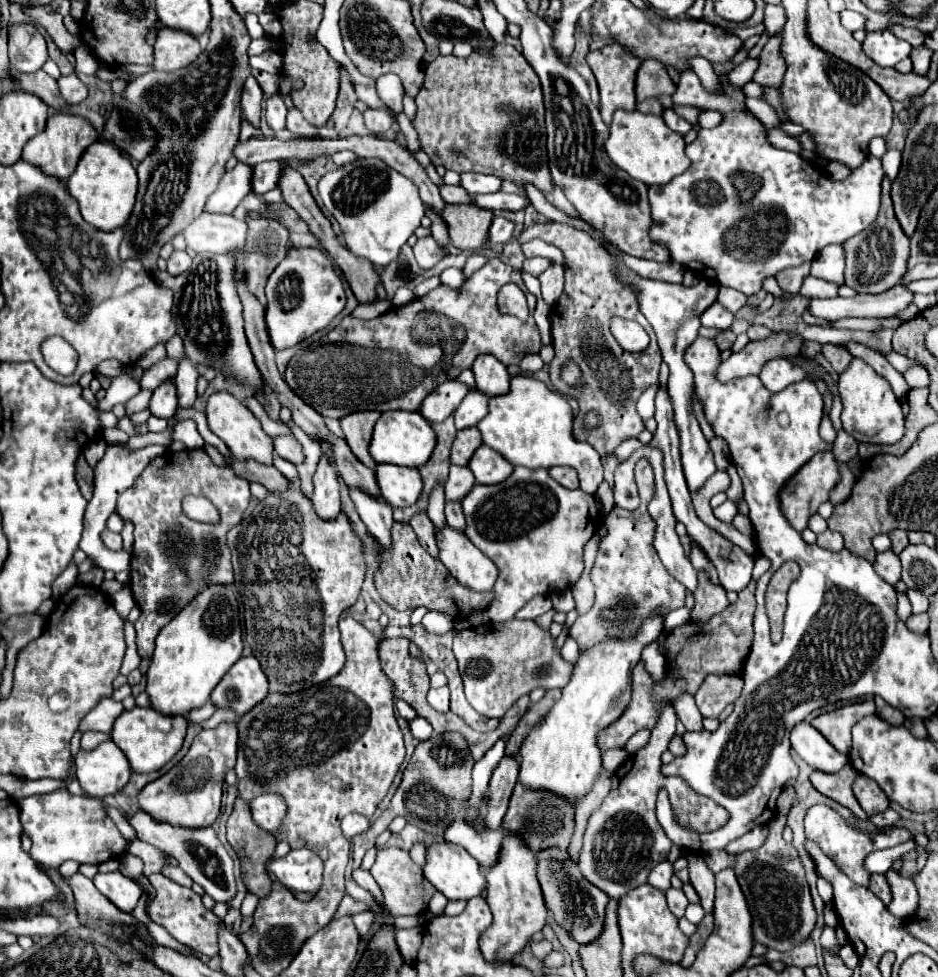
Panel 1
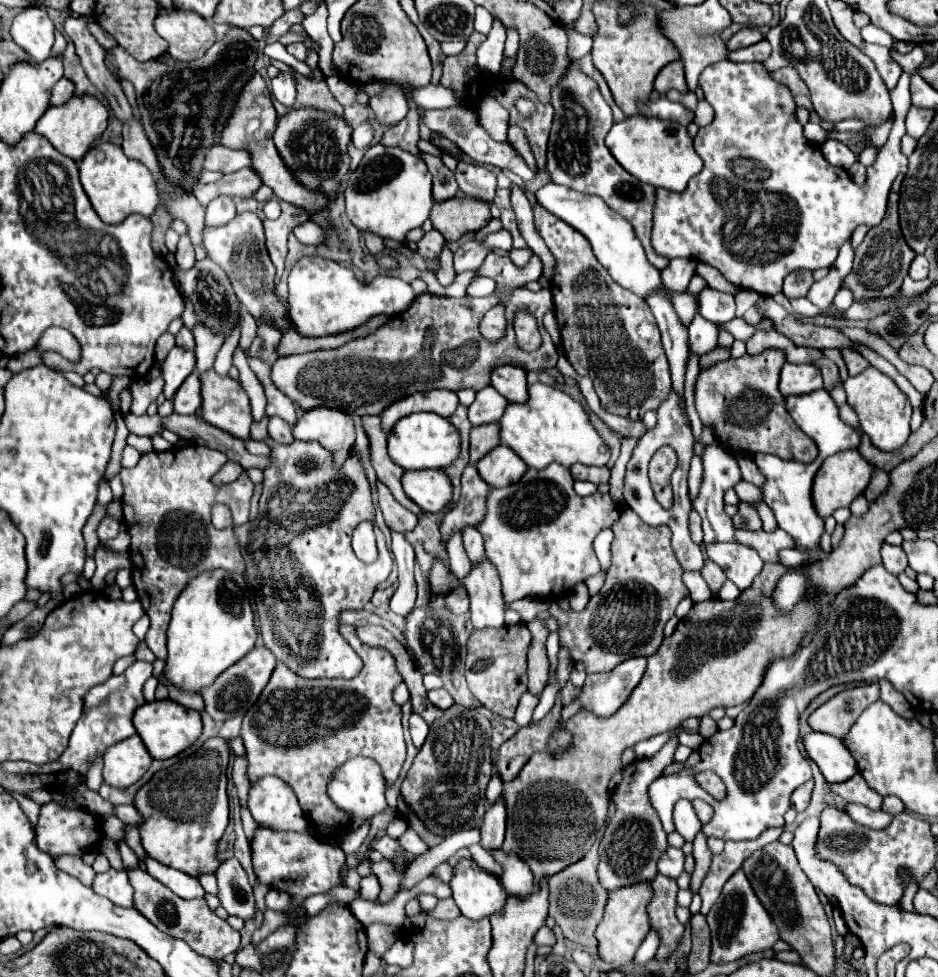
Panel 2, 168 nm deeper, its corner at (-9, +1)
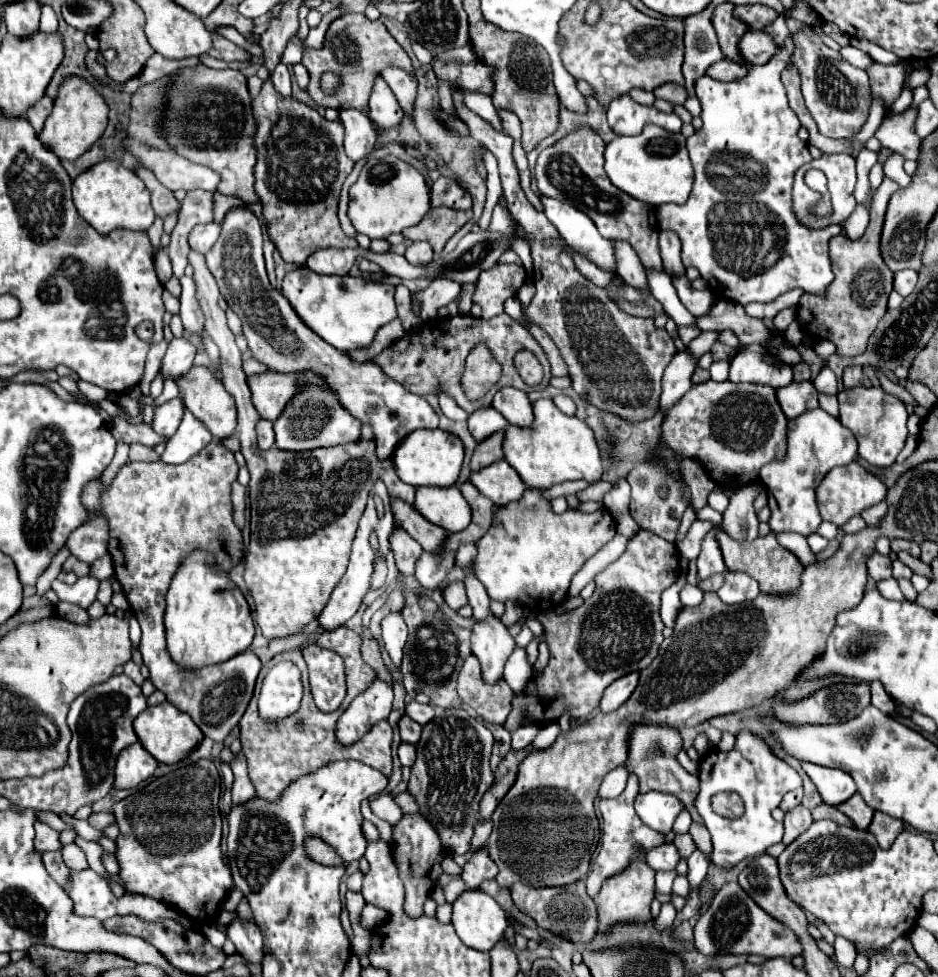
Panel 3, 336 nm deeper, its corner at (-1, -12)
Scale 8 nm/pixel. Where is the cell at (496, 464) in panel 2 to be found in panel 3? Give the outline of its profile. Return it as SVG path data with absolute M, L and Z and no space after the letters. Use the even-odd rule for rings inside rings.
M502 459L494 465L488 465L486 469L480 469L470 475L470 483L488 499L494 501L494 505L506 505L510 501L516 501L522 497L526 485L520 479L520 475Z

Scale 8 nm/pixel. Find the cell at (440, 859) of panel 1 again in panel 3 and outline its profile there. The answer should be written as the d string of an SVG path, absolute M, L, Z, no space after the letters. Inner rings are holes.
M466 889L452 903L452 925L458 937L478 951L490 951L508 927L504 909L484 891Z

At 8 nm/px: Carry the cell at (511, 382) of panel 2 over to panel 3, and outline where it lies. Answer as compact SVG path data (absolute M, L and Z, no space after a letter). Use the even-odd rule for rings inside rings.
M504 387L494 395L492 407L500 411L508 423L518 427L528 427L534 421L532 403L528 401L524 391L518 391L514 387Z

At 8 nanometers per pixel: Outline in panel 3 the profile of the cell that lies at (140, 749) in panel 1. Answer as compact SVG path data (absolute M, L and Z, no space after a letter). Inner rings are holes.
M168 701L160 703L156 707L148 707L142 715L138 715L134 721L134 731L136 731L142 747L150 755L154 755L158 763L178 763L182 759L186 759L204 739L204 733L198 729L198 725L186 713L182 713Z

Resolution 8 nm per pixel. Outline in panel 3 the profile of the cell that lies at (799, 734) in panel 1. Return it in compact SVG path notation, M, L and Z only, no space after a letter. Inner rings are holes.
M808 761L802 763L802 769L812 779L812 783L816 785L824 803L828 803L828 805L840 805L856 793L856 785L854 785L852 777L840 769L814 765Z

